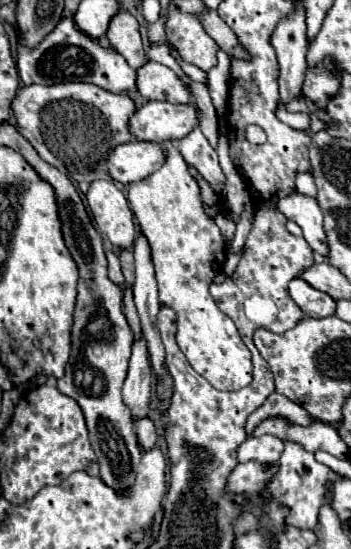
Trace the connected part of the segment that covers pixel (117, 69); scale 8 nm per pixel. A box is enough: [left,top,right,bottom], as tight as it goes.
[16,16,144,109]

